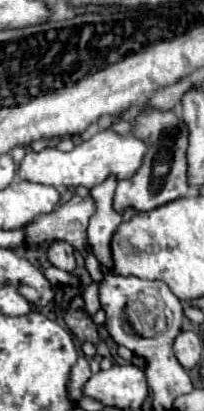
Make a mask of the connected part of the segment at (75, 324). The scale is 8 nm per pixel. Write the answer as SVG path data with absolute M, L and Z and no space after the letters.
M81 296L73 298L73 304L71 304L71 308L67 310L67 314L65 314L65 322L67 322L67 326L71 328L71 332L73 332L79 340L83 340L83 342L89 340L89 342L93 342L93 344L99 342L97 326L95 326L93 320L85 314L83 298L81 298Z

